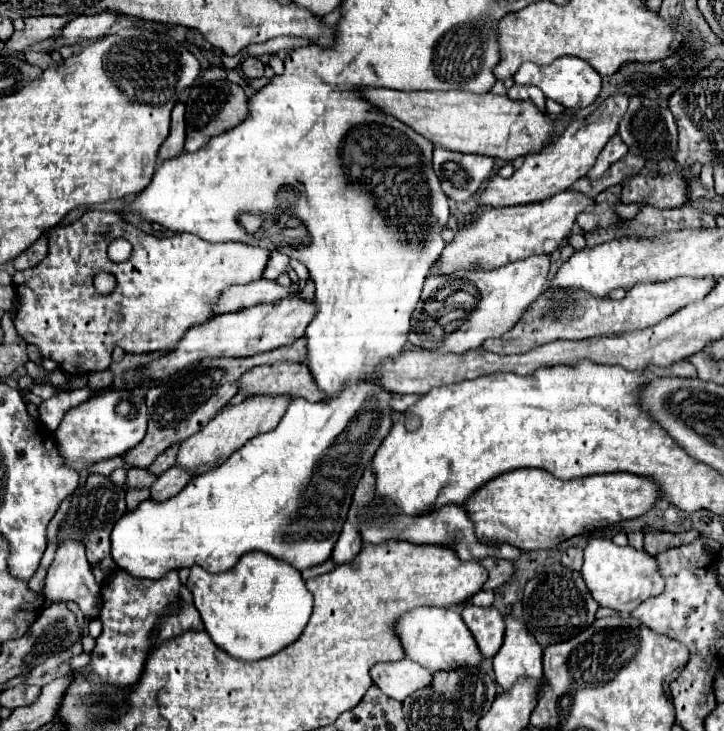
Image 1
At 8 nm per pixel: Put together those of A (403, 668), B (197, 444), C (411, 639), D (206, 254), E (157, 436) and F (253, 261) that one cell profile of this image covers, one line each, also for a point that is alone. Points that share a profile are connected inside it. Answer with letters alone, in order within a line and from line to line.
A
B
C
D F
E

